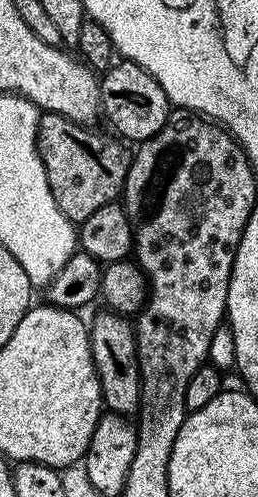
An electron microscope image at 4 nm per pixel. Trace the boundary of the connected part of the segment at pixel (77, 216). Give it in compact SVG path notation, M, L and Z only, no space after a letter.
M43 112L39 115L37 148L41 164L45 164L49 188L53 192L53 200L57 200L57 208L61 208L73 224L89 220L93 212L116 201L122 195L131 167L132 155L129 150L127 154L128 147L118 137L110 133L98 134L91 129L95 128L88 128L60 114Z

